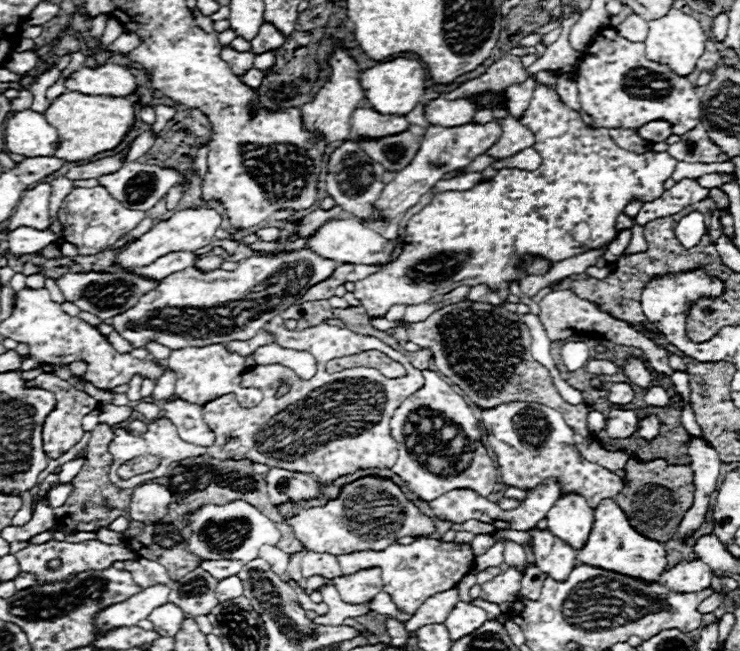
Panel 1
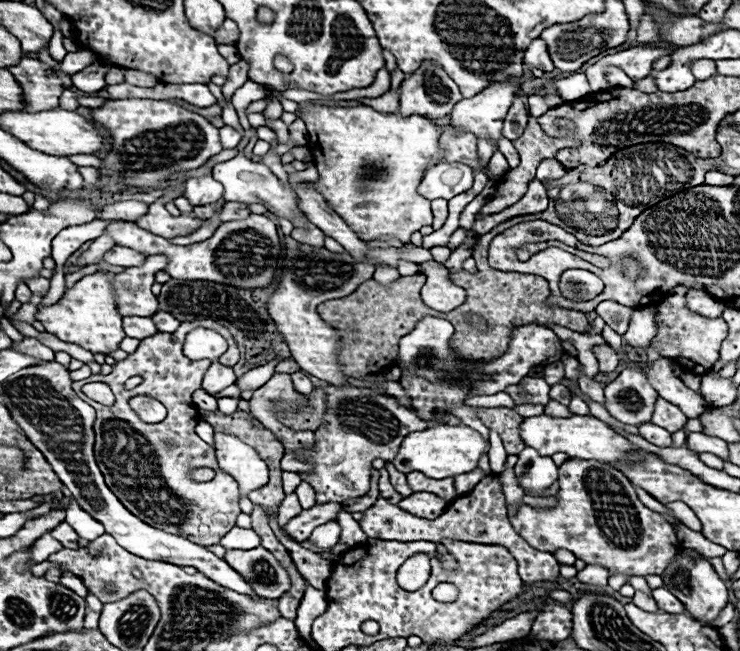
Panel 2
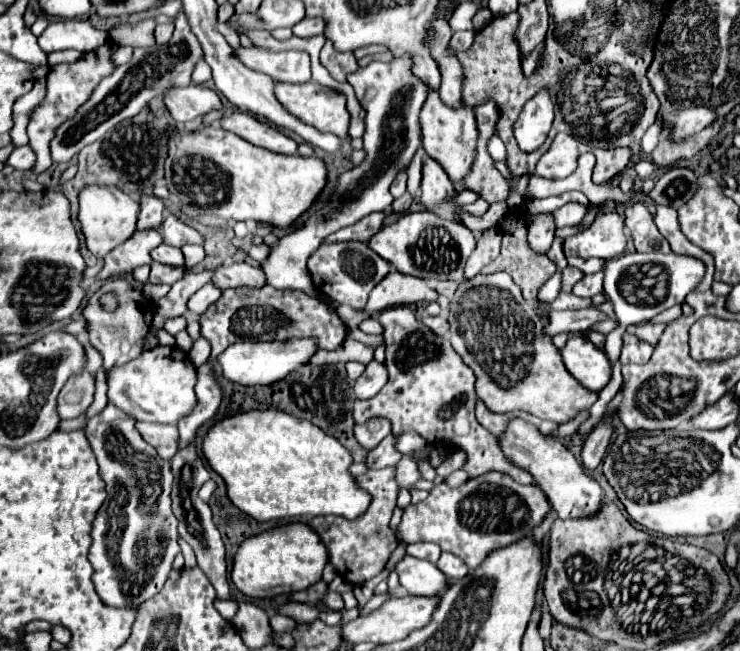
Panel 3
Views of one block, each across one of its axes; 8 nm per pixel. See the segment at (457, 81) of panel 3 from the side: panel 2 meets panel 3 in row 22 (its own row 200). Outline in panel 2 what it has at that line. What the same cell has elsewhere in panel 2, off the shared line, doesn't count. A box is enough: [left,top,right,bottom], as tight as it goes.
[432,198,448,230]

